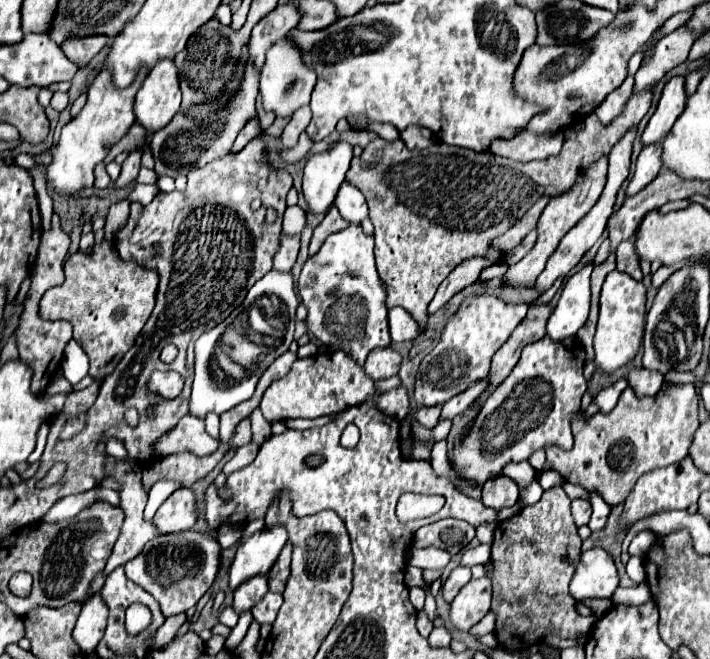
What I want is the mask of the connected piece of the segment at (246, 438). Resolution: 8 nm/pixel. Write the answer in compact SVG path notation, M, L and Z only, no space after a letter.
M249 418L241 420L241 424L237 426L235 430L235 436L233 436L233 446L239 448L239 446L245 446L251 442L251 426L249 426Z

